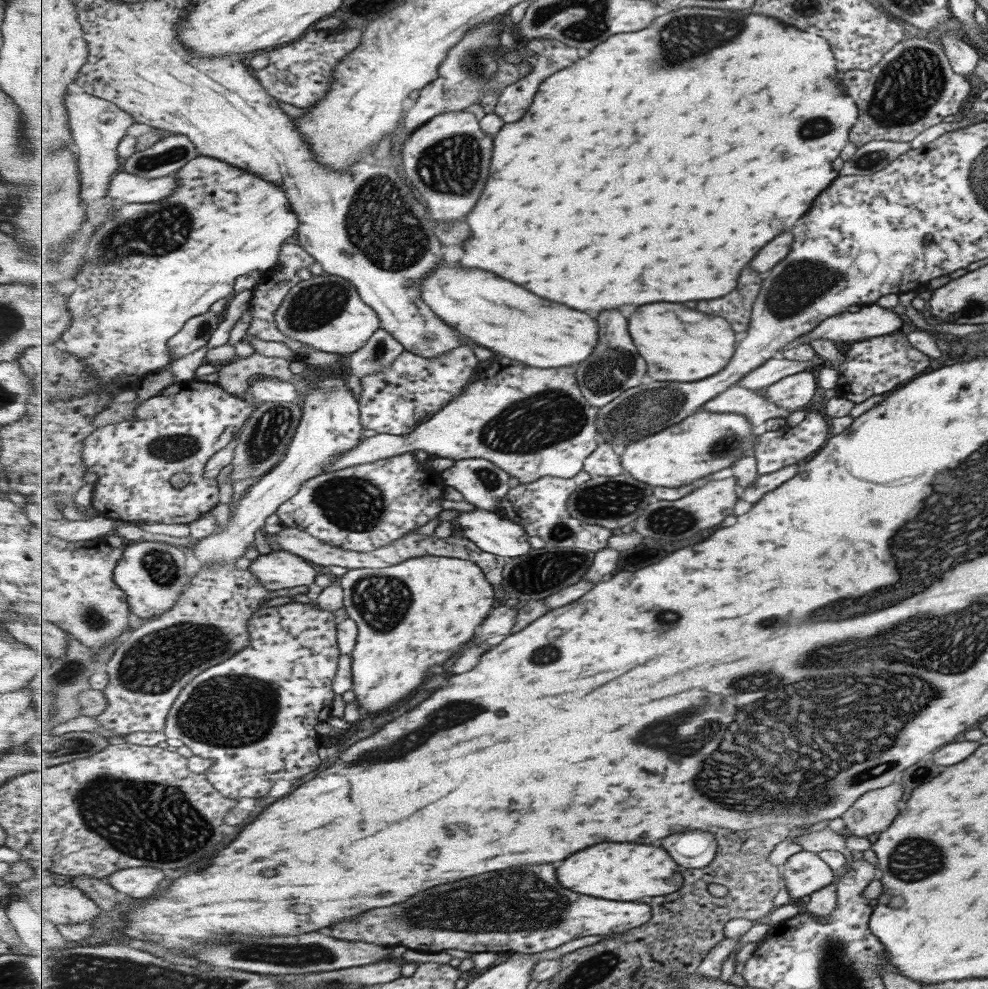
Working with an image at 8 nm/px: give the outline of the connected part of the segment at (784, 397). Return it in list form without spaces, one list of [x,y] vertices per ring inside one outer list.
[[[808,370],[786,376],[766,388],[767,399],[791,411],[807,404],[815,394],[815,378]]]

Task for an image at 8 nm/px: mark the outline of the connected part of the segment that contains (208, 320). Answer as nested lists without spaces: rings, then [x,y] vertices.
[[[210,311],[187,323],[170,341],[171,355],[180,359],[205,347],[221,321],[221,315]]]

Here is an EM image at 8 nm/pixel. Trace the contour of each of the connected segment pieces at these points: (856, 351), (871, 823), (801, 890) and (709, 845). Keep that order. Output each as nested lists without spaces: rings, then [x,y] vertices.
[[[900,332],[853,341],[837,367],[838,377],[834,396],[859,404],[870,396],[888,394],[895,386],[927,371],[930,365],[930,357],[913,348],[907,342],[906,336]]]
[[[889,784],[889,786],[884,786],[879,790],[870,790],[863,793],[850,809],[846,810],[846,813],[841,814],[841,820],[845,825],[847,835],[867,837],[874,832],[879,834],[885,830],[895,817],[895,814],[899,812],[897,802],[901,800],[901,792],[903,792],[901,784]]]
[[[800,851],[794,854],[781,869],[784,885],[793,900],[809,896],[819,888],[832,884],[836,879],[836,872],[819,860],[817,854]]]
[[[703,830],[673,834],[671,838],[663,838],[663,842],[655,842],[655,844],[665,846],[671,852],[671,856],[685,868],[707,868],[718,857],[717,838],[711,832],[703,832]]]

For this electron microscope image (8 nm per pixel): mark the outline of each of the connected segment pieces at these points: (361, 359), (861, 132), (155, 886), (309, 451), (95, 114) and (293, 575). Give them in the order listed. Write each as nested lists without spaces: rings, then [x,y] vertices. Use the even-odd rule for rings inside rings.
[[[382,328],[370,340],[366,347],[350,355],[350,371],[359,378],[375,377],[375,374],[389,368],[403,351],[393,334]]]
[[[924,35],[904,38],[883,54],[875,66],[867,71],[847,70],[840,80],[858,107],[858,122],[849,136],[856,148],[872,140],[910,142],[925,128],[955,114],[970,90],[965,75],[951,70],[939,42],[928,41]]]
[[[131,868],[118,870],[108,877],[107,882],[113,888],[129,894],[133,898],[151,898],[161,890],[161,882],[167,880],[163,870],[155,868]]]
[[[341,374],[340,378],[331,378],[331,375],[321,376],[311,390],[308,390],[303,399],[303,416],[297,428],[297,432],[285,453],[285,458],[275,468],[265,473],[253,486],[244,492],[237,502],[235,512],[229,517],[227,526],[223,530],[207,536],[201,540],[196,540],[193,546],[193,554],[199,561],[199,570],[203,567],[213,567],[219,563],[235,564],[239,556],[244,556],[247,546],[253,546],[255,542],[255,530],[263,530],[267,519],[278,512],[278,508],[285,502],[293,498],[302,489],[302,486],[320,474],[325,473],[325,468],[331,467],[343,454],[351,452],[363,442],[370,433],[363,427],[360,410],[360,400],[353,397],[353,392],[347,387],[346,375]]]
[[[84,90],[72,91],[71,94],[67,94],[66,105],[70,110],[72,145],[76,149],[79,175],[82,178],[81,198],[83,203],[91,205],[91,202],[109,195],[109,184],[121,168],[121,158],[117,152],[117,146],[121,144],[129,126],[135,124],[135,117],[121,109],[119,105]]]
[[[281,548],[279,551],[259,555],[249,569],[269,590],[309,586],[319,574],[314,563]]]

